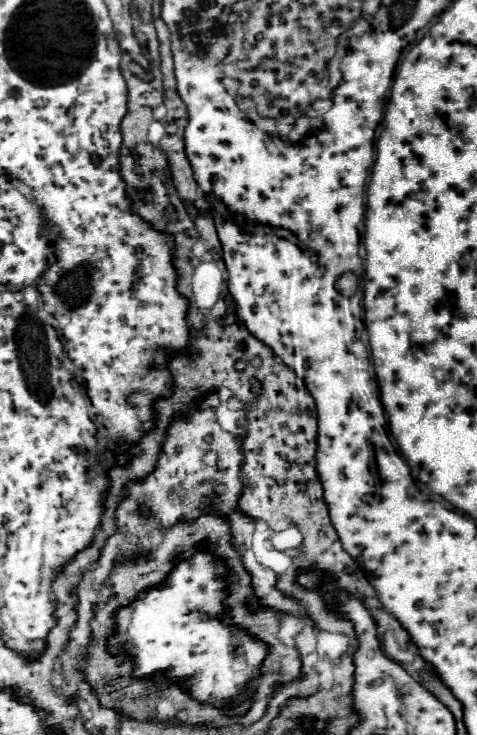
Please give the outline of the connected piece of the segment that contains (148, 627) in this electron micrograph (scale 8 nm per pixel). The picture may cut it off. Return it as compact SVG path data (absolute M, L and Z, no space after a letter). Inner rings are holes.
M199 546L197 554L195 554L191 560L179 562L179 568L175 568L175 572L171 572L171 576L169 576L169 580L167 580L165 586L155 588L155 590L149 590L149 592L143 594L137 602L133 602L131 606L125 606L125 608L121 608L121 610L117 612L117 636L109 642L109 650L115 652L115 654L131 654L131 656L135 658L135 664L137 664L137 666L135 666L135 678L147 678L147 676L153 676L155 672L163 670L167 676L181 680L181 682L189 688L189 692L191 692L191 696L193 696L195 700L201 700L201 702L205 702L205 704L223 704L223 702L229 702L229 700L237 700L239 706L237 706L235 712L241 714L241 712L247 710L247 698L249 698L247 682L257 674L257 666L259 666L259 662L265 658L267 646L265 646L263 642L259 642L257 638L245 634L245 632L239 632L239 630L235 630L235 628L231 628L231 626L225 626L225 624L217 618L217 616L223 612L221 600L225 598L225 580L221 578L223 574L225 574L225 566L223 566L221 562L217 562L217 560L211 556L211 552L209 552L207 548Z

